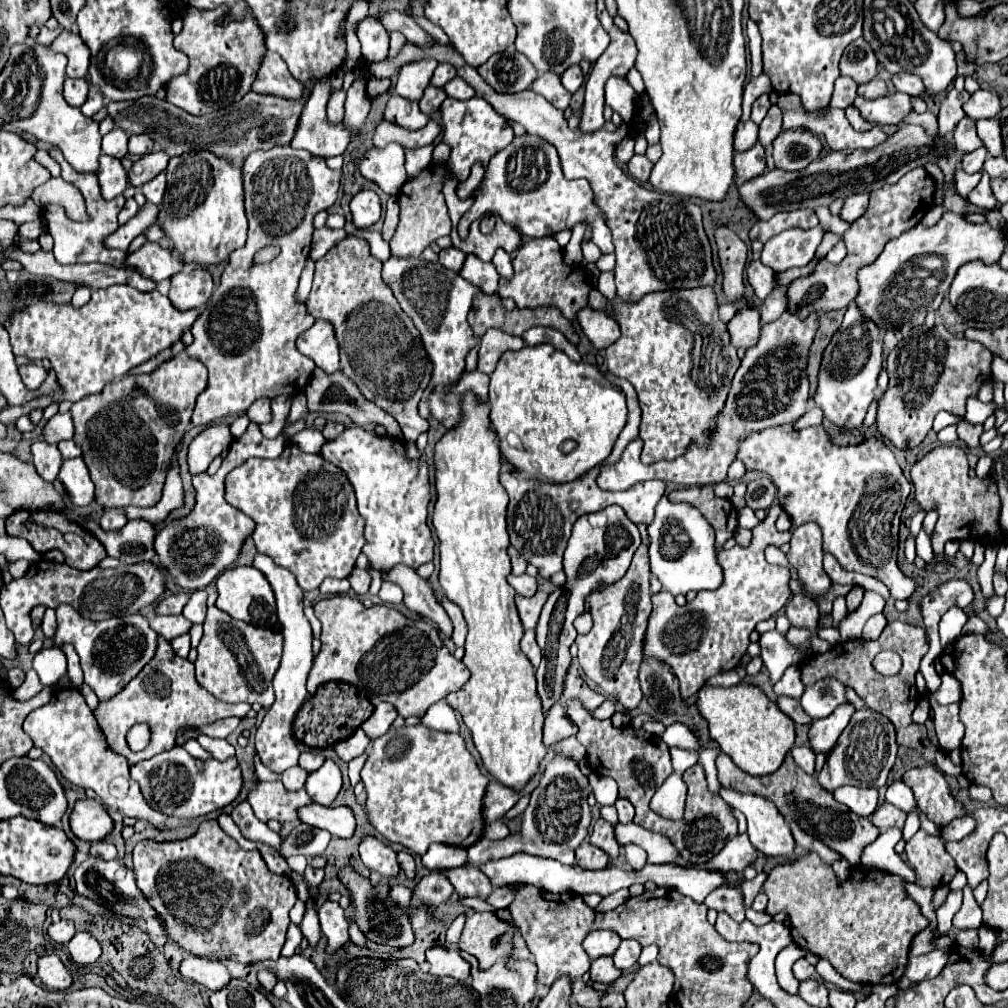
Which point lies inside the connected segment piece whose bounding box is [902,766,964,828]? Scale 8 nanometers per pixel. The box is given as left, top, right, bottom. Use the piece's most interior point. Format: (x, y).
(931, 791)

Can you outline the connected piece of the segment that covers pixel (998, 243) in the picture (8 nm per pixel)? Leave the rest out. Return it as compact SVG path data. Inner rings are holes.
M944 214L942 220L932 228L918 224L902 236L890 240L874 264L858 270L860 290L854 304L882 330L896 332L922 326L926 314L930 310L938 310L956 270L962 264L970 260L996 264L1004 252L1004 246L1006 238L1000 230L992 230L988 224L970 224L958 214ZM932 254L940 258L940 266L936 270L924 266L924 256Z

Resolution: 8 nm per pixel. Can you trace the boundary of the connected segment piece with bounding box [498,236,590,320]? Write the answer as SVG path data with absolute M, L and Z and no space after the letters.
M536 238L520 246L514 260L514 278L500 280L498 294L502 298L512 298L518 308L538 308L538 306L556 306L560 312L574 320L576 312L586 306L588 298L588 276L582 266L566 266L562 262L562 248L550 238Z

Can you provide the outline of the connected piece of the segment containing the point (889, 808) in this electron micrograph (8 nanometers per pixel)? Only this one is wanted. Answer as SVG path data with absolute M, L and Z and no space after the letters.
M884 802L882 806L876 808L876 812L872 814L872 824L880 830L886 830L886 828L902 828L906 822L906 814L898 808L894 808L892 804Z

